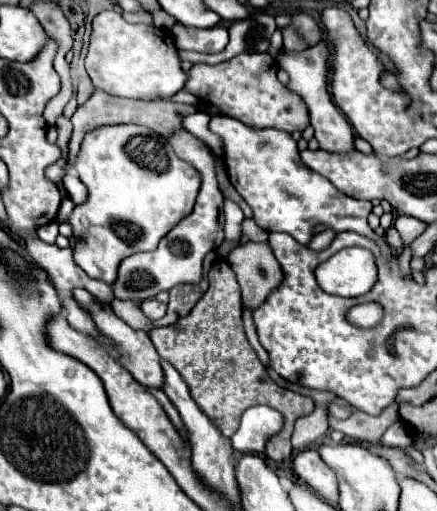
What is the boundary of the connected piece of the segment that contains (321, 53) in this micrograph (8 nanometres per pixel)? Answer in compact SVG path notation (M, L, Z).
M284 27L282 31L284 31L284 49L286 51L300 51L300 53L284 53L282 51L276 57L276 61L290 75L288 89L298 93L304 99L304 103L308 105L310 123L312 123L312 127L316 131L316 139L320 143L320 149L330 151L330 153L350 153L350 151L354 151L354 131L352 131L350 123L346 121L342 111L336 109L336 105L332 103L332 99L328 95L328 87L326 85L318 85L318 81L326 81L326 59L328 59L326 43L322 41L322 43L318 43L314 47L304 49L302 39L294 33L292 27Z

